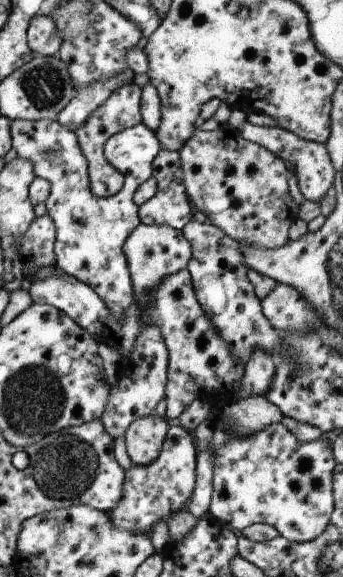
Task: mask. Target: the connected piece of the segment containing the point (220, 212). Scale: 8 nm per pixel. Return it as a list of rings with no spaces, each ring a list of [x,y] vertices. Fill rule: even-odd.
[[[228,123],[213,131],[198,127],[179,153],[186,192],[195,211],[202,211],[213,224],[237,240],[241,246],[253,244],[257,247],[278,248],[288,242],[288,231],[293,220],[297,219],[299,206],[289,193],[290,169],[279,155],[267,151],[258,143],[246,140],[239,129]]]

